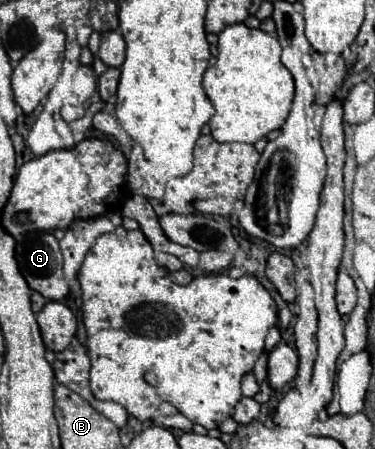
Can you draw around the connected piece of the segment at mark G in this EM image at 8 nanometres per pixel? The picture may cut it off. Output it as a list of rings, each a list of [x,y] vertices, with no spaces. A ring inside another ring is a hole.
[[[30,231],[26,235],[16,237],[16,261],[20,273],[24,275],[32,291],[38,291],[50,301],[60,301],[66,297],[70,285],[62,273],[62,253],[58,247],[58,239],[50,231]]]

